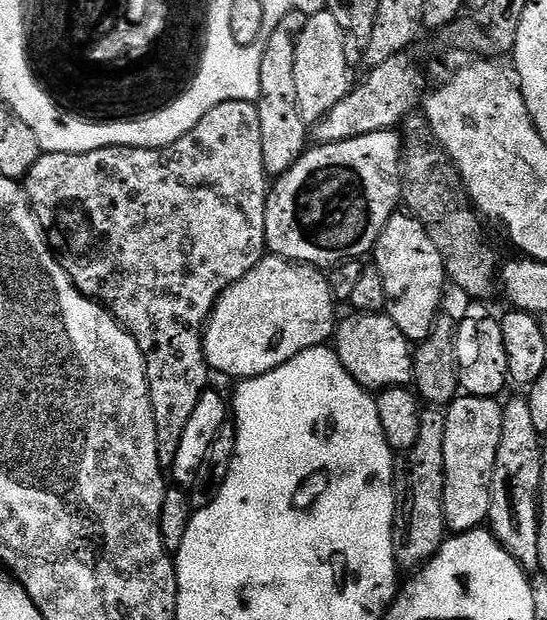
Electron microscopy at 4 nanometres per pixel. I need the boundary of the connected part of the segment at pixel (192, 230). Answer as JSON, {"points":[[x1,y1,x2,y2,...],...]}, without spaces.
{"points":[[224,101,224,102,223,102,223,103,221,103,221,104,220,104,220,105,216,105,216,106,215,106,215,107,213,107,213,108,212,108,212,109,208,109,208,113,204,113,204,117,200,117,200,121,199,121,199,122,198,122,198,124,197,124,197,125,196,125,196,126,194,126,194,128,192,128,192,129,191,129,191,130,190,130,190,131,189,131,189,133,187,133,187,134,186,134,186,135,181,135,181,137,180,137,180,138,179,138,179,139,177,139,177,140,176,140,176,142,174,142,174,143,170,143,170,144,169,144,169,145,168,145,168,146,167,146,167,147,101,147,101,148,100,148,100,149,96,149,96,150,95,150,95,151,89,151,89,152,88,152,88,153,52,153,52,152,51,152,51,151,48,151,48,152,45,152,45,153,44,153,44,154,42,154,42,156,40,156,40,158,38,158,38,160,37,160,37,161,36,161,36,165,32,165,32,169,31,169,31,170,30,170,30,171,29,171,29,172,28,172,28,174,27,174,27,175,26,175,26,178,25,178,25,180,24,180,24,190,25,190,25,192,26,192,26,197,27,197,27,199,29,199,29,201,30,201,30,208,31,208,31,210,33,210,33,211,34,211,34,215,35,215,35,217,36,217,36,218,38,218,38,225,39,225,39,228,40,228,40,231,41,231,41,234,42,234,42,235,43,235,43,236,44,236,44,239,45,239,45,242,46,242,46,243,47,243,47,244,48,244,48,247,49,247,49,250,50,250,50,251,51,251,51,252,52,252,52,255,53,255,53,251,52,251,52,250,54,250,54,255,55,255,55,256,54,256,54,255,53,255,53,258,54,258,54,259,55,259,55,260,56,260,56,263,57,263,57,259,56,259,56,258,58,258,58,263,59,263,59,265,60,265,60,266,62,266,62,267,63,267,63,269,64,269,64,270,66,270,66,275,67,275,67,277,68,277,68,278,70,278,70,280,69,280,69,282,70,282,70,283,71,283,71,284,72,284,72,285,73,285,73,287,75,287,75,289,77,289,77,291,78,291,78,292,80,292,80,294,82,294,82,295,85,295,85,296,86,296,86,298,88,298,88,299,92,299,92,300,94,300,94,302,95,302,95,303,101,303,101,304,102,304,102,306,103,306,103,307,105,307,105,308,106,308,106,310,107,310,107,311,109,311,109,312,110,312,110,314,111,314,111,315,113,315,113,317,114,317,114,319,115,319,115,321,116,321,116,322,118,322,118,323,119,323,119,325,121,325,121,326,122,326,122,327,123,327,123,329,125,329,125,330,126,330,126,331,127,331,127,332,128,332,128,334,129,334,129,335,131,335,131,337,132,337,132,338,134,338,134,340,135,340,135,341,137,341,137,342,138,342,138,348,139,348,139,349,140,349,140,353,141,353,141,354,142,354,142,356,143,356,143,357,144,357,144,361,145,361,145,362,146,362,146,376,147,376,147,377,148,377,148,381,149,381,149,382,150,382,150,404,151,404,151,405,152,405,152,413,153,413,153,414,154,414,154,420,155,420,155,421,156,421,156,441,157,441,157,442,158,442,158,460,159,460,159,461,160,461,160,465,161,465,161,466,162,466,162,467,163,467,163,468,164,468,164,469,170,469,170,468,173,468,173,466,174,466,174,462,175,462,175,461,176,461,176,449,177,449,177,448,178,448,178,446,179,446,179,445,180,445,180,433,184,433,184,425,188,425,188,417,192,417,192,409,196,409,196,401,200,401,200,397,201,397,201,396,202,396,202,394,203,394,203,393,205,393,205,392,206,392,206,390,207,390,207,389,208,389,208,384,209,384,209,383,206,383,206,382,208,382,208,381,209,381,209,379,210,379,210,375,211,375,211,376,212,376,212,368,211,368,211,366,210,366,210,364,209,364,209,363,207,363,207,362,206,362,206,350,204,350,204,348,202,348,202,340,203,340,203,338,204,338,204,332,205,332,205,330,206,330,206,325,207,325,207,323,209,323,209,322,210,322,210,315,211,315,211,314,212,314,212,312,214,312,214,307,215,307,215,306,216,306,216,305,217,305,217,304,218,304,218,299,219,299,219,298,220,298,220,296,221,296,221,295,223,295,223,293,224,293,224,292,225,292,225,291,226,291,226,290,228,290,228,288,229,288,229,287,231,287,231,286,232,286,232,285,236,285,236,281,240,281,240,280,241,280,241,279,243,279,243,277,245,277,245,275,247,275,247,274,248,274,248,272,249,272,249,271,251,271,251,270,252,270,252,269,256,269,256,265,257,265,257,264,258,264,258,262,260,262,260,260,262,260,262,258,264,258,264,256,265,256,265,255,266,255,266,254,267,254,267,251,268,251,268,248,267,248,267,245,266,245,266,196,267,196,267,194,268,194,268,176,267,176,267,174,266,174,266,170,265,170,265,169,264,169,264,149,263,149,263,147,262,147,262,146,261,146,261,145,260,145,260,117,259,117,259,116,258,116,258,104,257,104,257,103,249,103,249,102,248,102,248,101]]}

